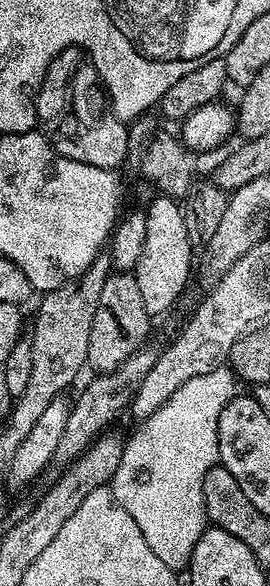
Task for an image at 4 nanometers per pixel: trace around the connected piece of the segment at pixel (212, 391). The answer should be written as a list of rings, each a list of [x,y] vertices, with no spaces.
[[[219,369],[212,373],[204,373],[202,379],[184,381],[184,385],[180,385],[180,389],[176,389],[176,393],[172,393],[172,397],[168,397],[168,401],[164,401],[164,405],[160,405],[160,409],[156,409],[147,419],[143,419],[137,424],[138,428],[135,429],[134,436],[128,439],[126,443],[124,457],[120,461],[120,469],[116,469],[112,480],[114,500],[138,522],[140,525],[140,533],[144,533],[144,537],[148,541],[148,549],[152,549],[152,553],[156,553],[156,557],[160,557],[160,561],[169,563],[175,569],[182,569],[187,566],[188,556],[194,552],[194,540],[200,538],[204,530],[202,475],[211,467],[212,461],[218,459],[218,411],[224,409],[224,405],[229,399],[234,398],[236,394],[234,383],[236,384],[236,376],[229,369]]]

